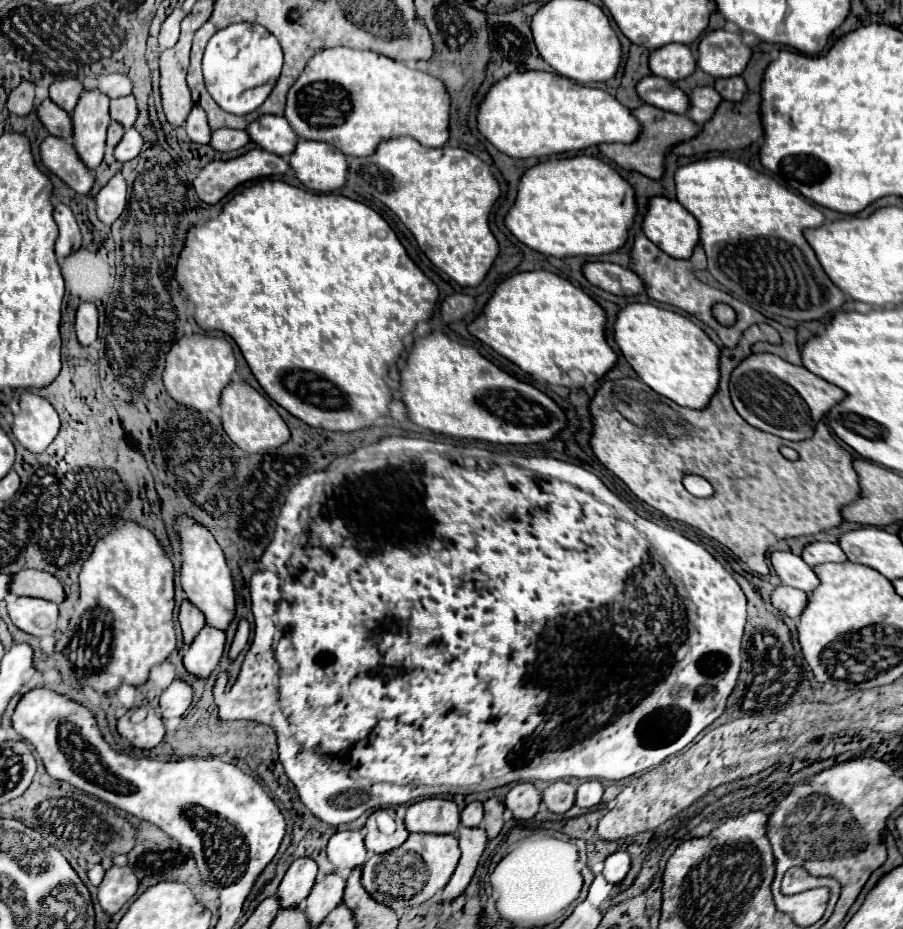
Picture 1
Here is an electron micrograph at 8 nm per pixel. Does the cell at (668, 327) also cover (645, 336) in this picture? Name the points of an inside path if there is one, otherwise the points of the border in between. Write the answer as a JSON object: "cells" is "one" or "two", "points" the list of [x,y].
{"cells":"one","points":[[657,330]]}

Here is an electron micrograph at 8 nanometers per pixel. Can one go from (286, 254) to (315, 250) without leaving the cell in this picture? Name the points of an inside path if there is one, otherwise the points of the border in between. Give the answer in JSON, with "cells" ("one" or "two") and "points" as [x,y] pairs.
{"cells":"one","points":[[290,263],[306,252]]}

